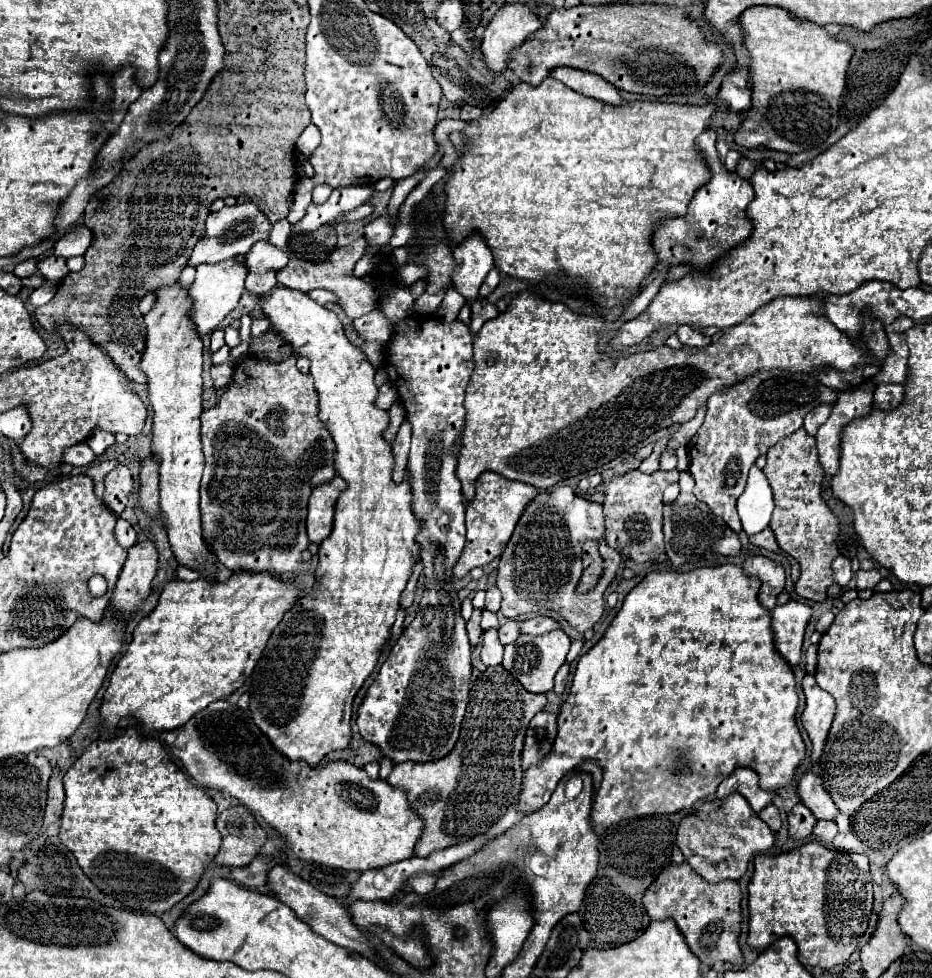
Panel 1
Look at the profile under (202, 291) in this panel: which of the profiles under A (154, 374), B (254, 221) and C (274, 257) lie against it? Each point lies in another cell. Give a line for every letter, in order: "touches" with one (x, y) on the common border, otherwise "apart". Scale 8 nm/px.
A: touches (191, 314)
B: touches (215, 262)
C: touches (246, 274)

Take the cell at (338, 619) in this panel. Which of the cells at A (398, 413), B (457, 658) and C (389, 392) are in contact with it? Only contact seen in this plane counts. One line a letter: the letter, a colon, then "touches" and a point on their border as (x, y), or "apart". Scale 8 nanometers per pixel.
A: touches (386, 428)
B: touches (415, 516)
C: touches (375, 403)

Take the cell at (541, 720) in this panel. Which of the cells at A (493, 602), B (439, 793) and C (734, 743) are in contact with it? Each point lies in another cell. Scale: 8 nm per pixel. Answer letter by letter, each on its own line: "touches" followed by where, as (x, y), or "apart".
A: apart
B: touches (524, 738)
C: touches (549, 749)

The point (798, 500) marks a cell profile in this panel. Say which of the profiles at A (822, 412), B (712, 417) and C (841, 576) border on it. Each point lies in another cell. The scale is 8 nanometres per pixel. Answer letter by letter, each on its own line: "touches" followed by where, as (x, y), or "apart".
A: touches (807, 432)
B: touches (783, 437)
C: touches (831, 567)

